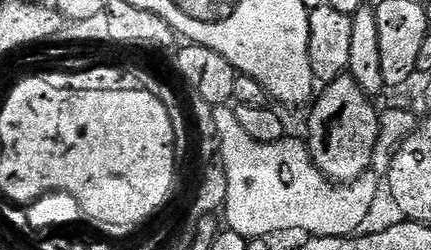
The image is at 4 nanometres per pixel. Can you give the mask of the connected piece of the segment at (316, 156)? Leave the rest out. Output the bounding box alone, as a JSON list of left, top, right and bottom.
[304,74,380,185]

